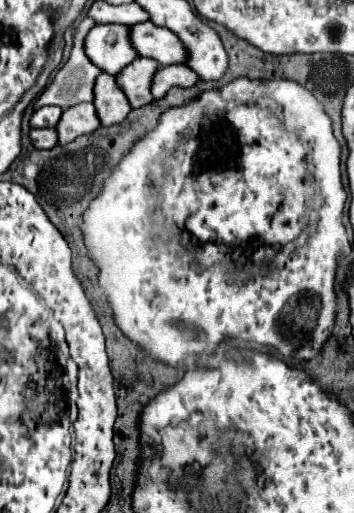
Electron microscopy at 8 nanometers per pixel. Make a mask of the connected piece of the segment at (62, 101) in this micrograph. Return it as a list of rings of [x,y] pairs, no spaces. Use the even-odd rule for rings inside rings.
[[[86,18],[78,26],[70,60],[62,66],[62,70],[58,70],[52,84],[38,96],[38,100],[34,102],[36,108],[54,104],[54,106],[60,106],[62,110],[66,110],[74,104],[94,100],[94,82],[96,82],[96,76],[102,74],[102,70],[98,66],[94,66],[84,52],[86,34],[94,24],[96,24],[96,20]]]

